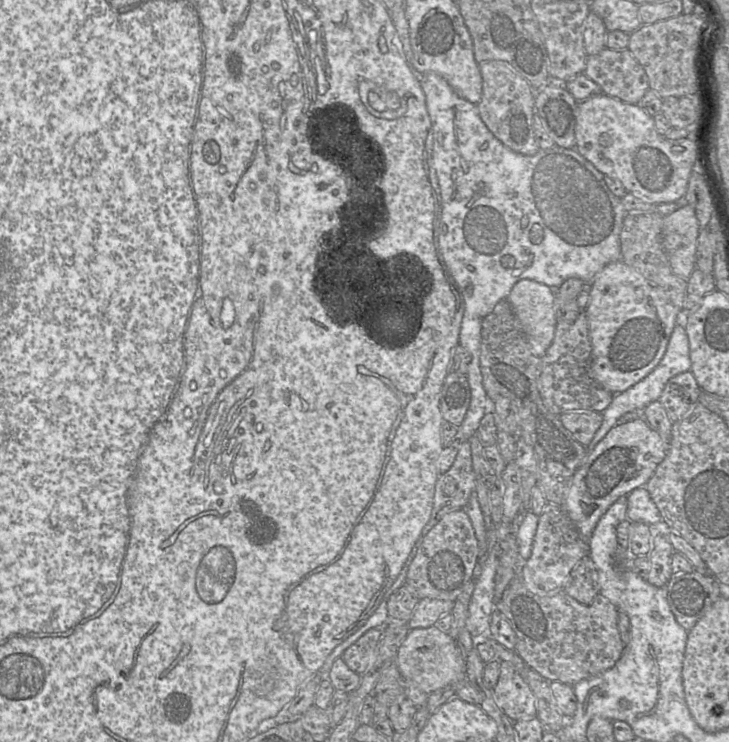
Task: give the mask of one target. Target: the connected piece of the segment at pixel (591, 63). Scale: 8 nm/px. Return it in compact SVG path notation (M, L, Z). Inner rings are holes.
M605 48L588 56L583 74L594 81L602 93L629 104L638 104L650 89L643 67L628 49Z

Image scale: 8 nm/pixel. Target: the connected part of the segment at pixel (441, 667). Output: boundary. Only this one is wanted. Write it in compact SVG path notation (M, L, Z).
M437 625L429 628L410 629L403 643L398 647L394 664L402 677L427 695L466 679L466 662L456 641Z

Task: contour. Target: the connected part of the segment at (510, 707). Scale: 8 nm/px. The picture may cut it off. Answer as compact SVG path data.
M496 662L500 663L499 679L493 688L496 704L513 722L537 717L535 696L518 670L507 662Z

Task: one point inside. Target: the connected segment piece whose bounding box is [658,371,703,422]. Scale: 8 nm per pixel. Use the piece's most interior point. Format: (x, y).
(682, 391)

